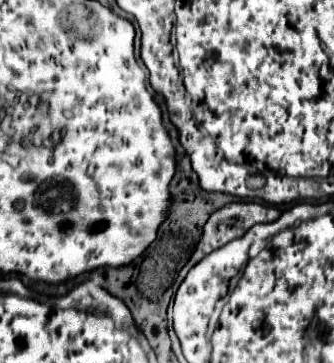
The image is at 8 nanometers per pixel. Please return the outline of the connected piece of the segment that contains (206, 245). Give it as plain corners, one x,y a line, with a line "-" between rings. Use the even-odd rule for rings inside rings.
229,203
223,209
215,211
205,229
203,237
191,257
191,265
201,261
205,255
211,251
223,247
225,243
245,235
253,225
257,223
271,223
279,219
281,211
271,205
261,205
261,203

